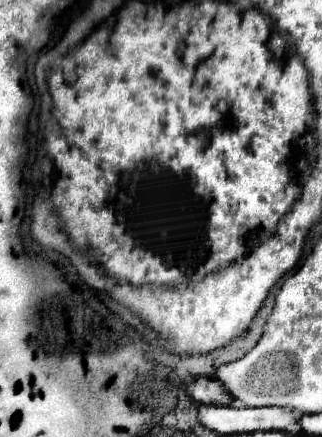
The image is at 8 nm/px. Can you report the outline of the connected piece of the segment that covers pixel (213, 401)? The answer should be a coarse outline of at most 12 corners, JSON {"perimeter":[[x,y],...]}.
{"perimeter":[[198,377],[190,395],[202,405],[232,405],[218,379]]}

